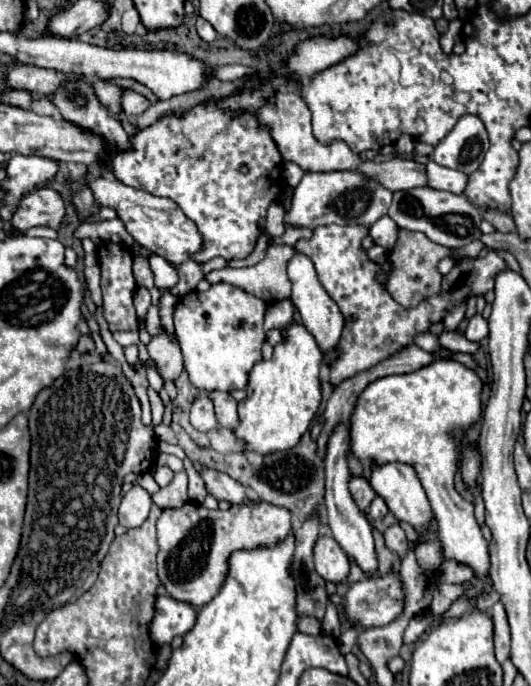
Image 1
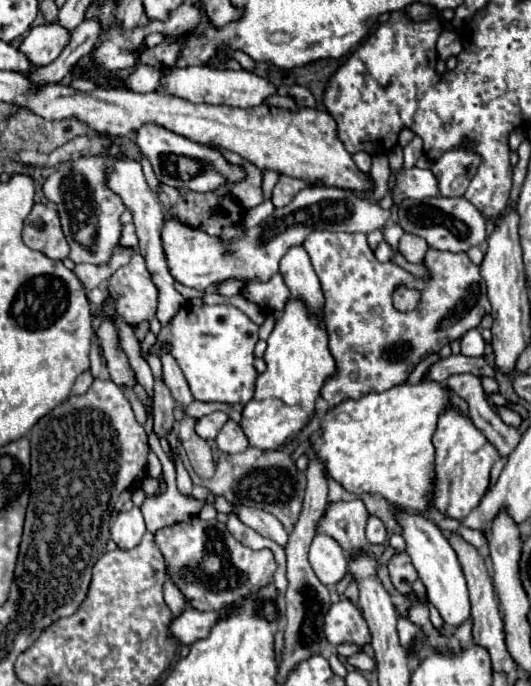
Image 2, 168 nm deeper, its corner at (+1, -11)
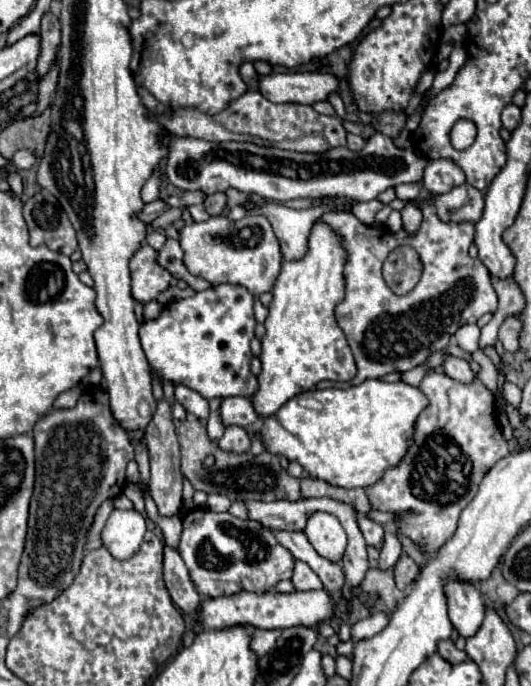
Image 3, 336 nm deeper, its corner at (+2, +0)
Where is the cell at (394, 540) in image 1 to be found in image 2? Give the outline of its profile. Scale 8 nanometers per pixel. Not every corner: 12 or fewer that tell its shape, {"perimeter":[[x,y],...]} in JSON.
{"perimeter":[[407,553],[389,559],[395,589],[409,593],[417,571]]}

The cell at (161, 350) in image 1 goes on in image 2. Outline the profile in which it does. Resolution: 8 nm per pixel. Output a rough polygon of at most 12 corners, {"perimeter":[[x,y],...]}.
{"perimeter":[[161,377],[153,385],[155,433],[173,427],[175,399]]}

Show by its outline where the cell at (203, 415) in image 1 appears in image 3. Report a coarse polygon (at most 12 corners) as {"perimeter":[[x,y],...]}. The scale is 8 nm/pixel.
{"perimeter":[[226,398],[220,414],[226,426],[250,428],[260,416],[250,398]]}

